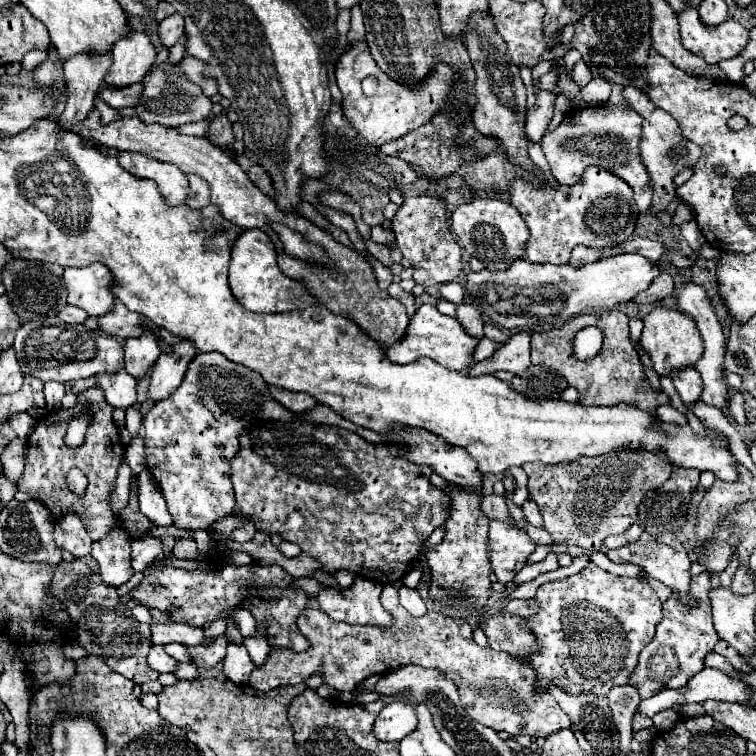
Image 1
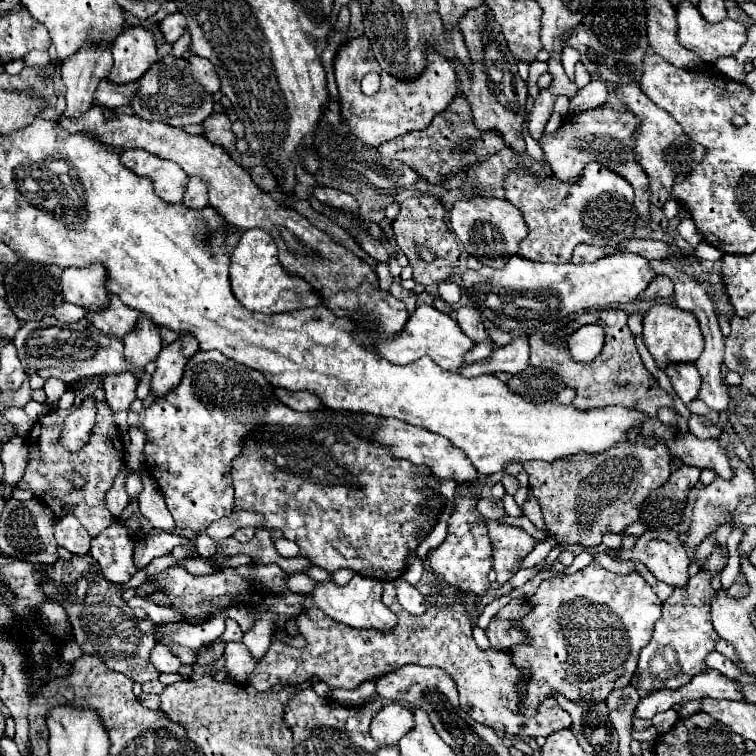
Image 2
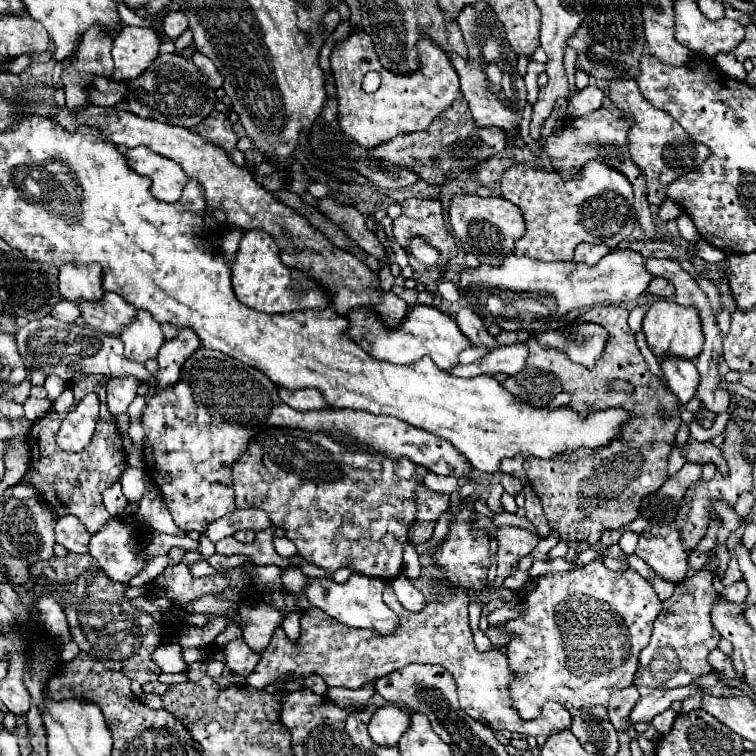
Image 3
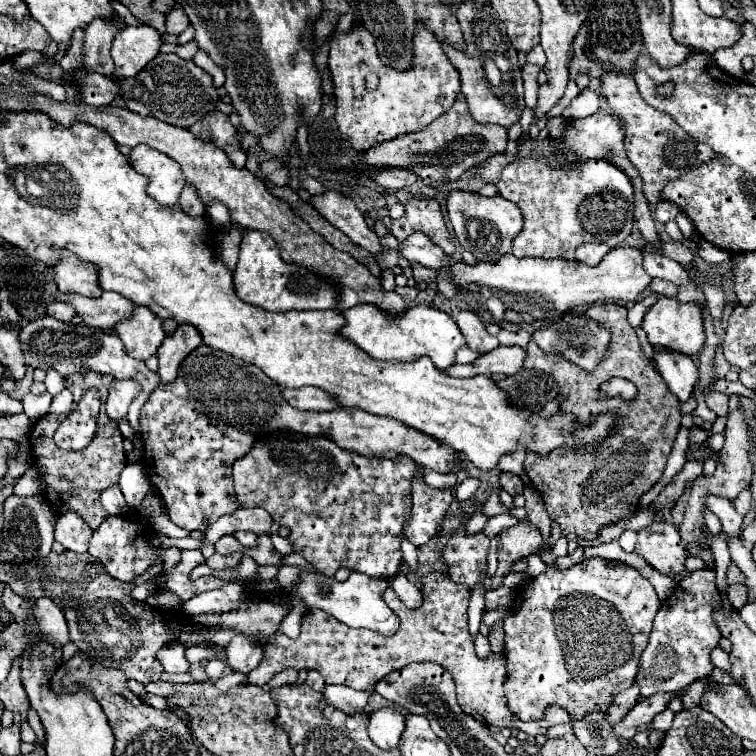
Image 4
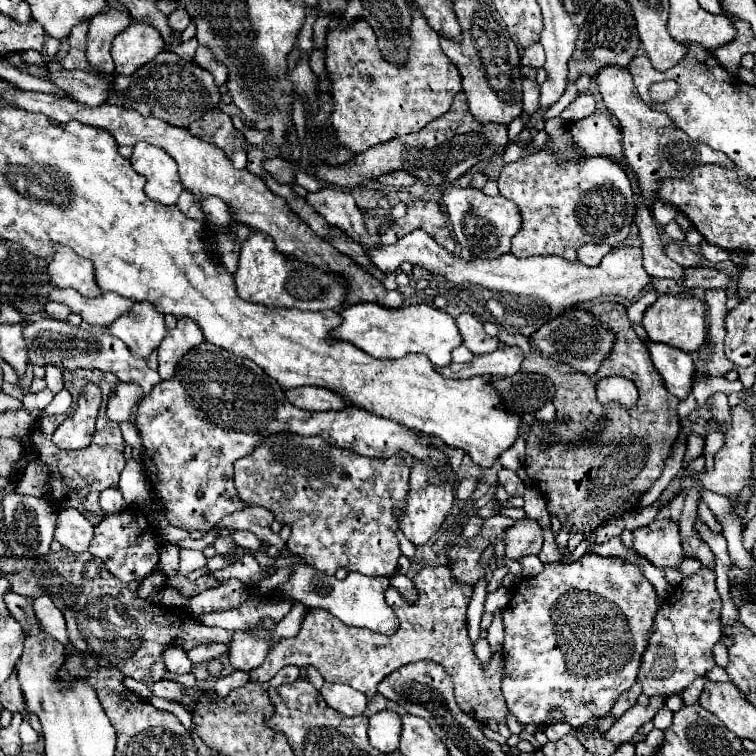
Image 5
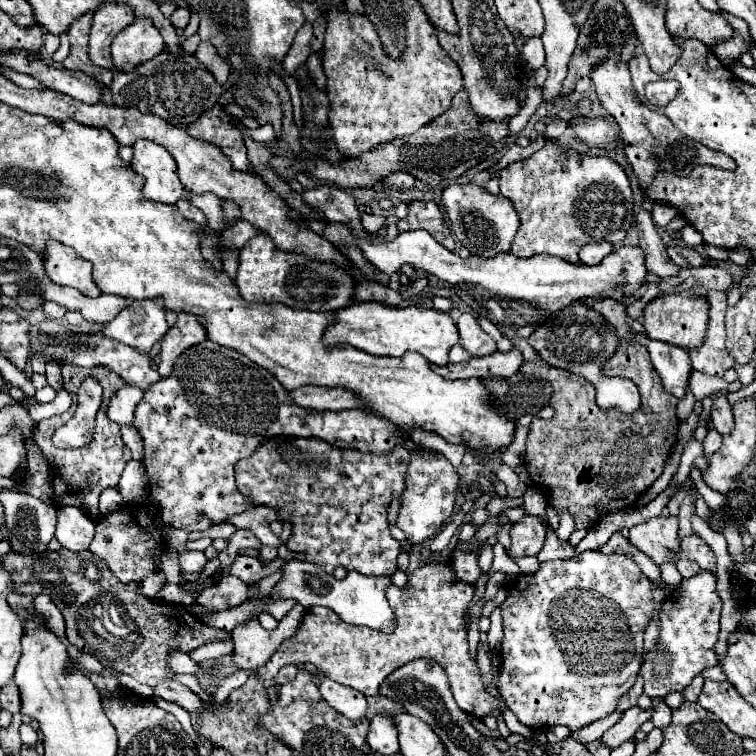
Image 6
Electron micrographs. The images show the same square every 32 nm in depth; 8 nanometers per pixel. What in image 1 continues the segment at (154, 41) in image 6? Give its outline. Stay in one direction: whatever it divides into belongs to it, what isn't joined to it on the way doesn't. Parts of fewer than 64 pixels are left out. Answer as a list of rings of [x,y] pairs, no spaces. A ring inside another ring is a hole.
[[[130,30],[126,36],[122,36],[112,46],[112,60],[114,60],[114,64],[110,66],[108,74],[104,76],[104,82],[108,82],[108,86],[128,86],[128,84],[140,82],[144,78],[144,74],[152,68],[152,64],[156,62],[156,48],[146,32]]]

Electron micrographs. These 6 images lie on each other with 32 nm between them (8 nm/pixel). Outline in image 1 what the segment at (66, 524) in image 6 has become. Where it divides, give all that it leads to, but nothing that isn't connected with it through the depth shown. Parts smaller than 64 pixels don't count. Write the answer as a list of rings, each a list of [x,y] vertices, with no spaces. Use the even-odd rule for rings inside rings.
[[[70,512],[62,520],[56,522],[56,526],[54,526],[54,542],[58,544],[58,548],[64,548],[72,556],[80,558],[80,556],[88,556],[90,554],[92,538],[88,536],[82,520],[76,518]]]

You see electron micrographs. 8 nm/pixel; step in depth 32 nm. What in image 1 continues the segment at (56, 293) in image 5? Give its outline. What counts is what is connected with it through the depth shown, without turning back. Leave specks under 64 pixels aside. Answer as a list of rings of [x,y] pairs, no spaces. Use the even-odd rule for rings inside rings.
[[[114,300],[114,308],[102,316],[96,318],[98,328],[102,332],[106,332],[108,336],[118,336],[118,338],[128,338],[128,336],[140,336],[144,322],[148,324],[148,320],[144,320],[144,316],[124,308],[124,304],[120,304],[120,300]]]

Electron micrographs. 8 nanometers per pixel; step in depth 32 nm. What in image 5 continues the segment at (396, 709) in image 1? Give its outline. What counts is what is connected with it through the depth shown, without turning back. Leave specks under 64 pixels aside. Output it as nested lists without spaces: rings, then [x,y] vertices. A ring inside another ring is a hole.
[[[378,712],[370,718],[368,726],[368,738],[374,748],[378,748],[384,754],[392,754],[398,750],[398,738],[400,738],[400,716],[392,712]]]

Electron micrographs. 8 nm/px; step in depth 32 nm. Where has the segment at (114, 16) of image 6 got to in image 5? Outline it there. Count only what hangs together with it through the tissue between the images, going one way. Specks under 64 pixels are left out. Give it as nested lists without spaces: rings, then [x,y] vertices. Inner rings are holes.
[[[108,6],[106,12],[100,12],[92,18],[88,30],[88,62],[100,72],[114,72],[114,62],[110,56],[110,44],[116,34],[120,34],[126,26],[130,26],[132,16]]]

